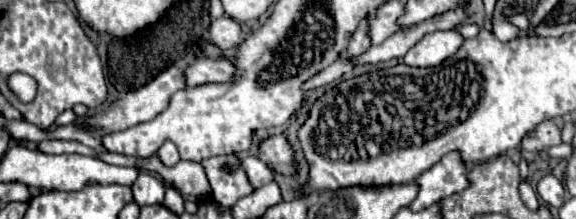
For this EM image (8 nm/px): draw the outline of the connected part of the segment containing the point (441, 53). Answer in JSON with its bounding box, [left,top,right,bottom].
[403,30,463,66]

